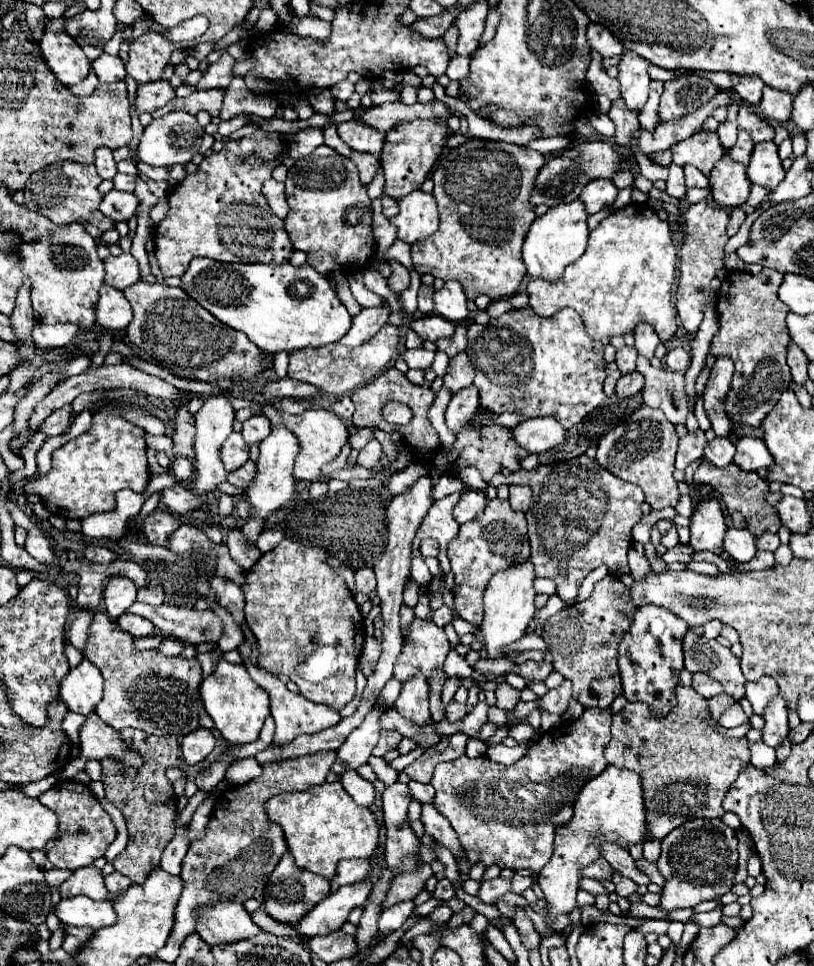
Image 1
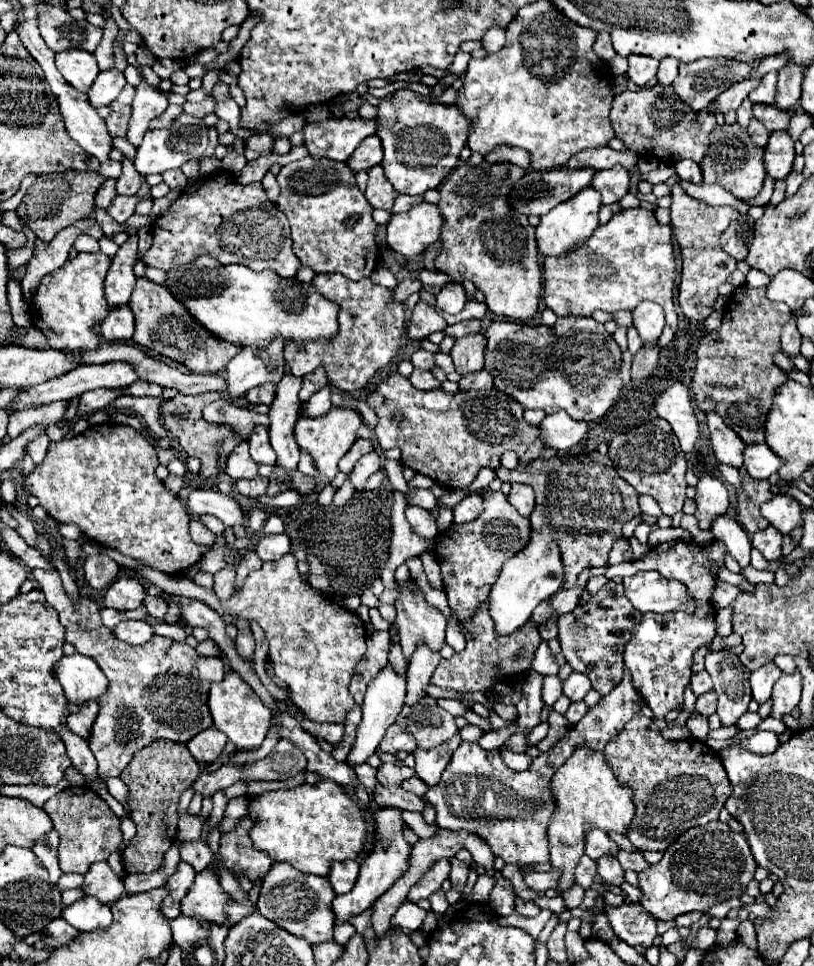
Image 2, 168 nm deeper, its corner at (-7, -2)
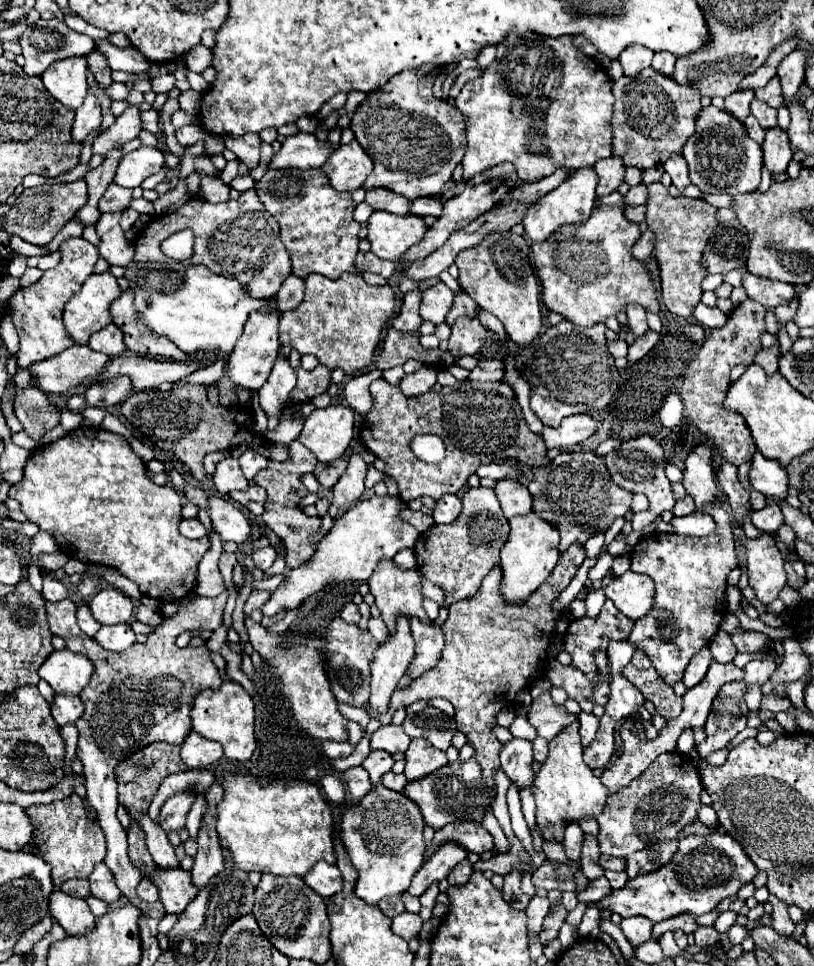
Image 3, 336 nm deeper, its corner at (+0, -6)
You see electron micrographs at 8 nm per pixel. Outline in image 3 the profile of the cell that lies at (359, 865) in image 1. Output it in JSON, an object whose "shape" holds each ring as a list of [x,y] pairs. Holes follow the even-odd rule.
{"shape":[[[318,862],[304,876],[304,882],[310,884],[310,888],[314,888],[324,898],[330,898],[330,896],[334,896],[334,894],[338,894],[342,890],[340,870],[334,864],[326,864],[326,862]]]}

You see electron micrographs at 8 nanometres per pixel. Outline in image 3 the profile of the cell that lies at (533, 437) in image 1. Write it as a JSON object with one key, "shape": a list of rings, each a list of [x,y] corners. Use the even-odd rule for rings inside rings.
{"shape":[[[576,414],[564,418],[558,428],[544,428],[542,436],[546,448],[568,450],[590,438],[594,432],[596,432],[596,420],[590,414]]]}

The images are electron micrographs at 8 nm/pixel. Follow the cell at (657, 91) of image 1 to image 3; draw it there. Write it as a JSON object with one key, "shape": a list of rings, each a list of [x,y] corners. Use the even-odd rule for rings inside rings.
{"shape":[[[658,52],[658,54],[654,54],[654,58],[652,58],[652,68],[654,68],[656,72],[662,72],[664,76],[672,76],[672,72],[674,72],[674,62],[676,62],[676,58],[674,58],[670,52]]]}

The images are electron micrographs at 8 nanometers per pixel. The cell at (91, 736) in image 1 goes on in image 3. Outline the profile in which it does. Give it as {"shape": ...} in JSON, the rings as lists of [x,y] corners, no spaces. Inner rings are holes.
{"shape":[[[56,694],[56,700],[52,704],[52,716],[58,726],[74,724],[78,718],[82,718],[84,704],[78,696],[68,696],[68,694]]]}

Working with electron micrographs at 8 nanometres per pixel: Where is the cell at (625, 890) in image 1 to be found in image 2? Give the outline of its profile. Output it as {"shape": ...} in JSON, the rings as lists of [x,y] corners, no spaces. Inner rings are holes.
{"shape":[[[601,856],[597,860],[597,872],[601,874],[601,878],[607,884],[613,884],[613,886],[619,886],[625,880],[623,878],[623,868],[621,868],[621,864],[615,856]]]}

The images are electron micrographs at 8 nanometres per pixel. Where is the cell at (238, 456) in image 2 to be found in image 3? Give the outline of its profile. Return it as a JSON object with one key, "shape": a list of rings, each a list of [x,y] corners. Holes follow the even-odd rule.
{"shape":[[[228,456],[222,462],[218,462],[216,474],[214,474],[214,484],[220,494],[248,488],[248,480],[242,476],[242,470],[238,468],[238,458]]]}

